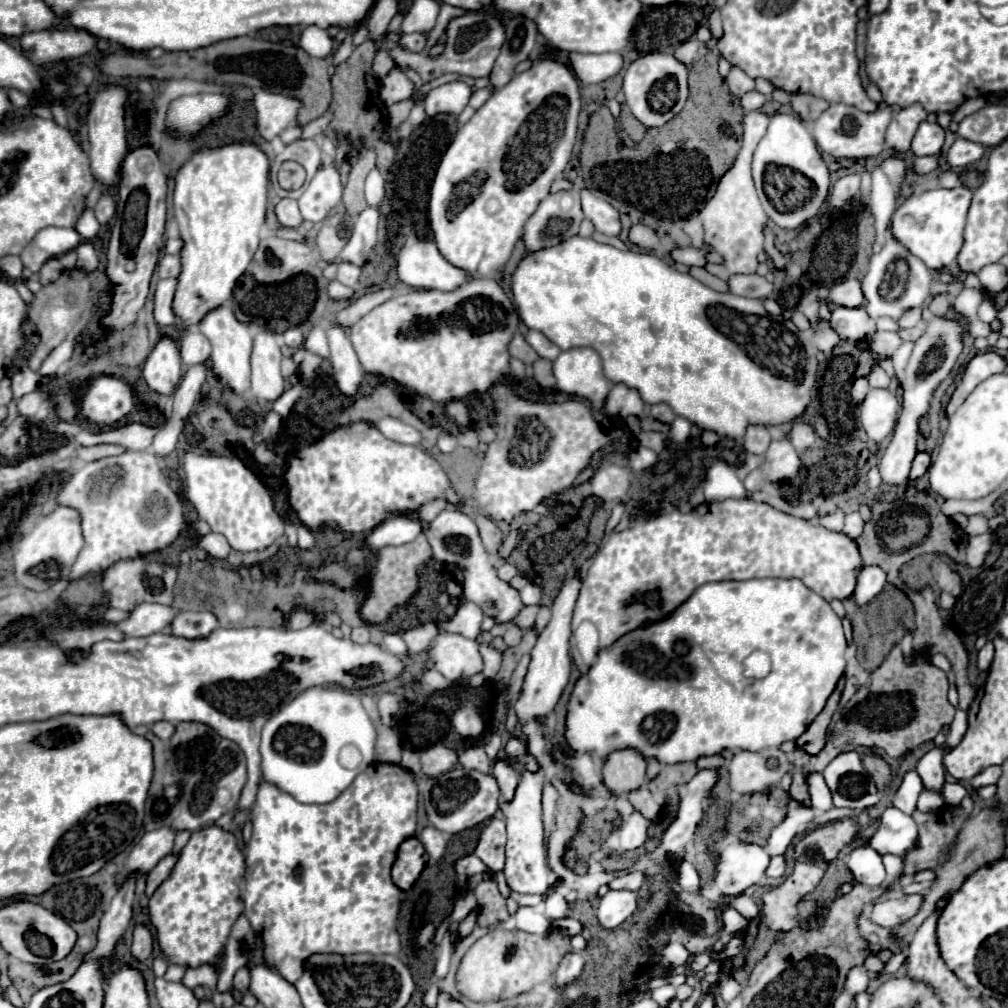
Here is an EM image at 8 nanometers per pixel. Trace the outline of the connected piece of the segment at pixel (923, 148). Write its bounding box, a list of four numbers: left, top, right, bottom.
[912,122,946,156]

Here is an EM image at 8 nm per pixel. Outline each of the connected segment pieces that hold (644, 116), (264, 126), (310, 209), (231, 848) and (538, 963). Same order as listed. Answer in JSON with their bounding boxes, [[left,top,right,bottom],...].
[[622,52,688,128],[254,90,302,140],[298,162,344,222],[150,826,244,968],[456,928,556,1002]]

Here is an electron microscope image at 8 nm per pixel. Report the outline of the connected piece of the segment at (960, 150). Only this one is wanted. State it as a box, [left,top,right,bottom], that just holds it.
[946,138,986,168]

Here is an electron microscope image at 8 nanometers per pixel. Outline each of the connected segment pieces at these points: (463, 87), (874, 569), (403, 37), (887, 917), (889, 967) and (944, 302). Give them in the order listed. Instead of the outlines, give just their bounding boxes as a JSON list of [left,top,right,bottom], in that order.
[[426,82,472,116],[854,566,888,606],[398,32,426,52],[870,894,922,928],[880,952,906,976],[930,294,948,316]]

